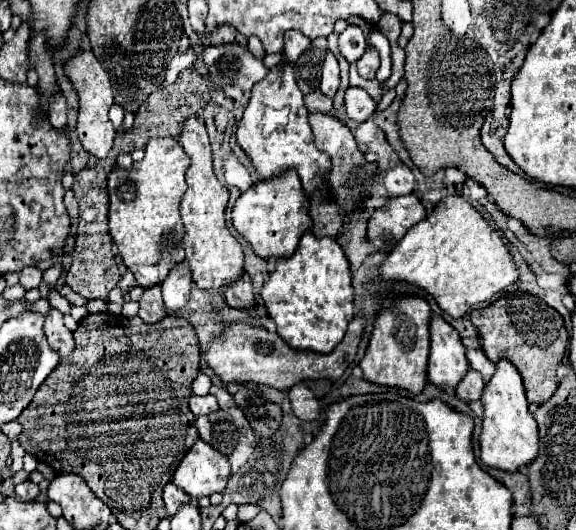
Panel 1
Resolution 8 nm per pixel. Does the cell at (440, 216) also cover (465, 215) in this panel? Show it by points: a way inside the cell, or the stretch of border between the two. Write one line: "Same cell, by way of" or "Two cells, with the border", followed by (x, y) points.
Same cell, by way of (453, 225)

